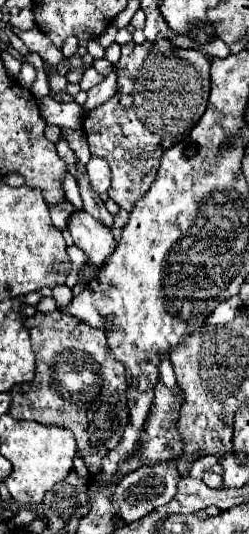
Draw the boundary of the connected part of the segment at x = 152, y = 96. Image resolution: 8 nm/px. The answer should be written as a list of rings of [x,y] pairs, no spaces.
[[[163,35],[145,43],[149,47],[133,41],[121,45],[121,59],[115,65],[115,95],[91,109],[83,119],[91,155],[105,159],[111,169],[111,187],[107,193],[125,211],[131,211],[137,199],[151,187],[163,151],[177,145],[201,119],[211,85],[211,63],[201,51],[179,49]]]

